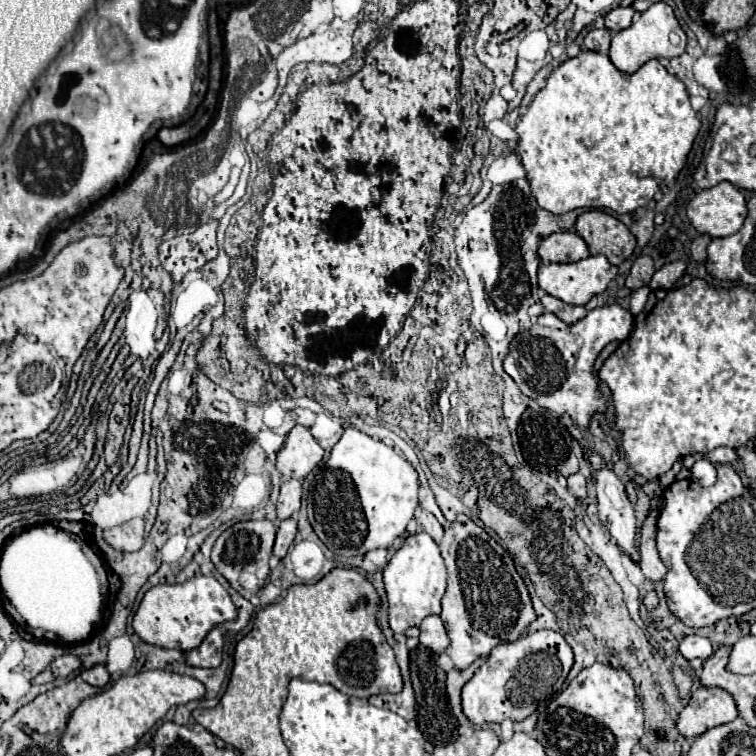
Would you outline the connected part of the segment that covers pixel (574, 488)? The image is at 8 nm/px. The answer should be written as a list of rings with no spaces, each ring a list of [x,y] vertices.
[[[581,473],[571,475],[567,481],[569,481],[569,491],[571,491],[577,499],[585,499],[585,497],[587,497],[587,481],[585,481],[585,477],[583,477]]]

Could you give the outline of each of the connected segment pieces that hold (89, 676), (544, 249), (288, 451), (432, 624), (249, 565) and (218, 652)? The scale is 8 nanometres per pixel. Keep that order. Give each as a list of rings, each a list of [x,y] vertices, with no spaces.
[[[95,665],[93,669],[83,669],[81,677],[83,677],[83,681],[87,681],[93,687],[105,687],[109,683],[109,671],[105,669],[105,665]]]
[[[565,231],[553,233],[543,239],[539,245],[539,257],[541,261],[549,263],[577,263],[589,257],[589,249],[579,235],[575,235],[573,231]]]
[[[295,425],[289,431],[283,449],[277,453],[277,469],[283,477],[305,479],[321,459],[323,449],[309,433],[309,429],[303,425]]]
[[[439,615],[425,617],[423,623],[419,625],[419,629],[421,629],[421,635],[419,635],[421,645],[429,647],[435,653],[445,651],[445,647],[449,645],[449,639],[447,639],[447,633],[445,633],[445,627],[443,627],[443,621]]]
[[[263,519],[263,521],[241,521],[235,523],[233,527],[225,529],[211,553],[211,561],[215,563],[217,571],[229,581],[229,585],[239,591],[245,599],[251,599],[255,595],[255,589],[245,589],[239,583],[239,575],[241,571],[253,573],[257,577],[257,589],[261,589],[267,583],[269,577],[269,557],[271,557],[271,549],[273,549],[273,541],[275,541],[275,533],[277,533],[277,525]]]
[[[215,627],[201,643],[201,647],[187,653],[187,665],[191,667],[219,667],[223,657],[223,633]]]

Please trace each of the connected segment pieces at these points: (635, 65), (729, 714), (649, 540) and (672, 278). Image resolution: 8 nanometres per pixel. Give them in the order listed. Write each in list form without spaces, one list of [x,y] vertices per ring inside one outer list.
[[[655,3],[647,11],[643,11],[639,15],[639,19],[635,19],[631,23],[631,27],[613,33],[609,59],[619,71],[635,73],[651,59],[663,59],[663,57],[665,59],[673,59],[673,57],[679,57],[685,51],[687,42],[688,38],[683,33],[683,29],[679,27],[673,9],[669,5],[665,5],[665,3]]]
[[[699,687],[679,713],[677,731],[683,737],[693,739],[717,725],[733,721],[737,715],[733,697],[727,691],[721,691],[719,687]]]
[[[649,513],[645,523],[643,523],[643,531],[641,531],[641,543],[639,543],[639,551],[641,551],[641,561],[639,567],[645,575],[645,579],[659,583],[665,579],[667,569],[661,563],[657,549],[655,549],[655,533],[653,533],[653,525],[657,521],[657,513]]]
[[[675,261],[664,265],[655,271],[653,279],[649,283],[651,291],[656,289],[671,289],[677,280],[686,272],[687,263],[685,261]]]

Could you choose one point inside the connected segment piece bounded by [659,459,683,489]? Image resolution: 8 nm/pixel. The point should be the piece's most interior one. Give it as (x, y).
(665, 480)

